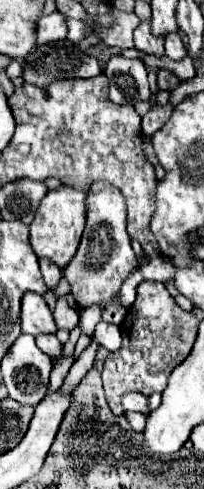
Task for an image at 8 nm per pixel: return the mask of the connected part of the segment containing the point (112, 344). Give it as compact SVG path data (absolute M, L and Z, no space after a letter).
M98 323L96 331L94 331L94 339L98 341L98 345L106 347L108 351L118 351L120 349L120 341L122 341L122 331L118 325L112 323Z

